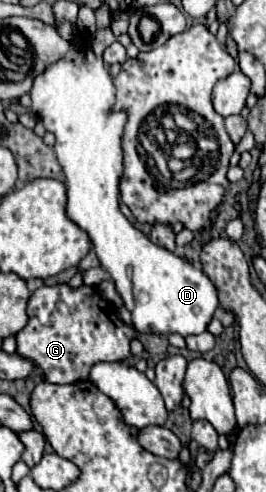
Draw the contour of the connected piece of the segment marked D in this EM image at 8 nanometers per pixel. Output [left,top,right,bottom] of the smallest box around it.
[29,33,219,337]

